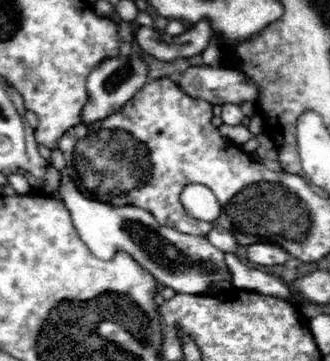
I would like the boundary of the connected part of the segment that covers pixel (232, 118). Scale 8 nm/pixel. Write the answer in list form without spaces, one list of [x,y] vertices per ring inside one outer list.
[[[223,104],[223,112],[221,112],[221,120],[225,124],[231,124],[231,126],[237,126],[243,122],[243,112],[237,104]]]

